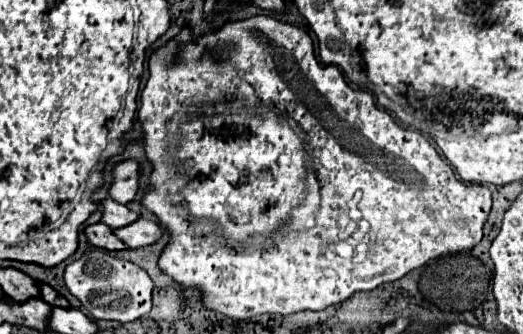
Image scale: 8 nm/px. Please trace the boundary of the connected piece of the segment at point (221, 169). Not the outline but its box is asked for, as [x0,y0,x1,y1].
[138,16,492,318]

